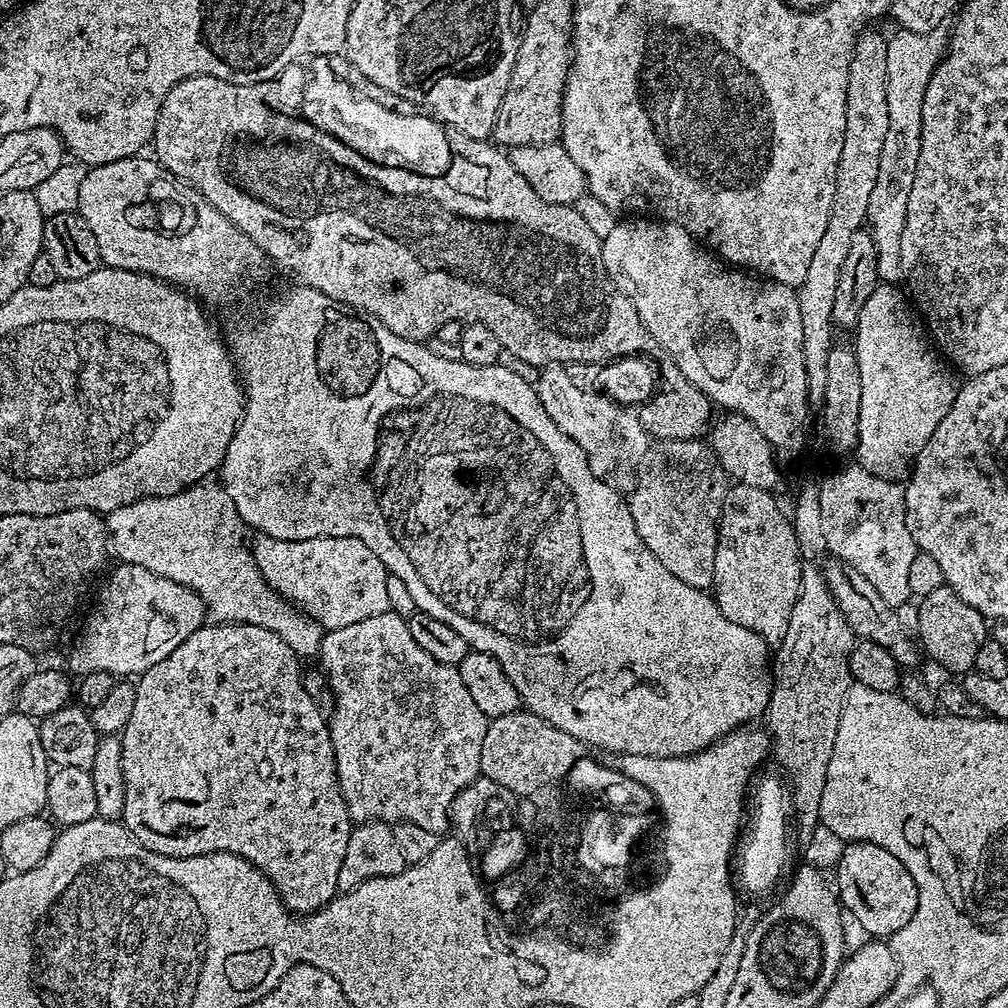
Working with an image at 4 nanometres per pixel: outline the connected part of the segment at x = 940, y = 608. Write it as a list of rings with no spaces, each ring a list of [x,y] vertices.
[[[947,586],[940,587],[929,596],[923,597],[918,605],[920,610],[918,640],[923,651],[927,655],[929,652],[942,667],[949,668],[957,674],[973,671],[978,650],[982,647],[982,642],[990,636],[986,617],[978,610],[974,610],[974,606],[966,606],[966,602],[962,602],[962,598],[958,598],[958,594],[954,594],[954,590]]]

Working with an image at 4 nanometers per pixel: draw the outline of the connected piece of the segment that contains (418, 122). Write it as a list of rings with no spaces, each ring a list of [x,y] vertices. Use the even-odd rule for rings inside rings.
[[[315,59],[310,79],[305,79],[302,93],[303,119],[334,134],[348,146],[367,153],[370,160],[388,167],[404,167],[422,173],[426,169],[442,169],[447,161],[447,145],[441,133],[445,125],[427,114],[403,117],[387,107],[368,98],[361,97],[349,84],[338,78],[330,68],[327,59]]]

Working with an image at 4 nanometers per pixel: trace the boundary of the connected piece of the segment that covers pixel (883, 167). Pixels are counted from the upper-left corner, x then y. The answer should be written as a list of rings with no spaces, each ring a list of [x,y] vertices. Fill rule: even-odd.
[[[897,31],[897,36],[887,37],[886,50],[886,108],[889,110],[889,129],[878,158],[877,178],[871,191],[866,219],[867,231],[874,238],[876,269],[880,280],[895,285],[900,280],[898,246],[905,222],[906,198],[914,180],[916,152],[920,148],[920,111],[924,87],[937,66],[937,53],[924,52],[925,33]]]

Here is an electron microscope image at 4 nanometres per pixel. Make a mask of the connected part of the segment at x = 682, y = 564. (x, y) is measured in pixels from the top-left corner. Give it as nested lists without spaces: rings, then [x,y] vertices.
[[[653,439],[646,454],[642,454],[642,462],[638,462],[636,484],[627,497],[634,526],[642,542],[646,542],[650,554],[654,554],[654,558],[658,558],[658,562],[662,562],[662,566],[674,574],[674,578],[682,578],[686,586],[708,590],[714,582],[714,554],[725,487],[724,469],[713,456],[711,447],[700,440]]]

